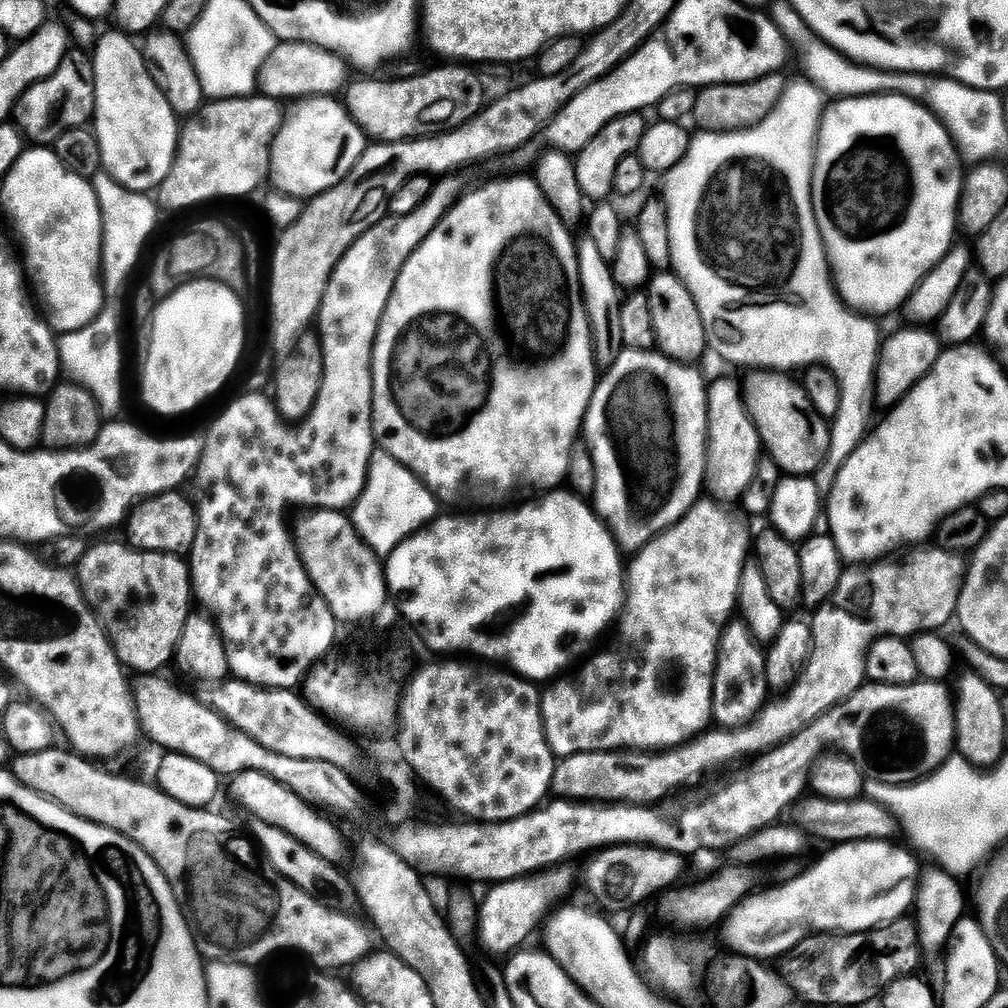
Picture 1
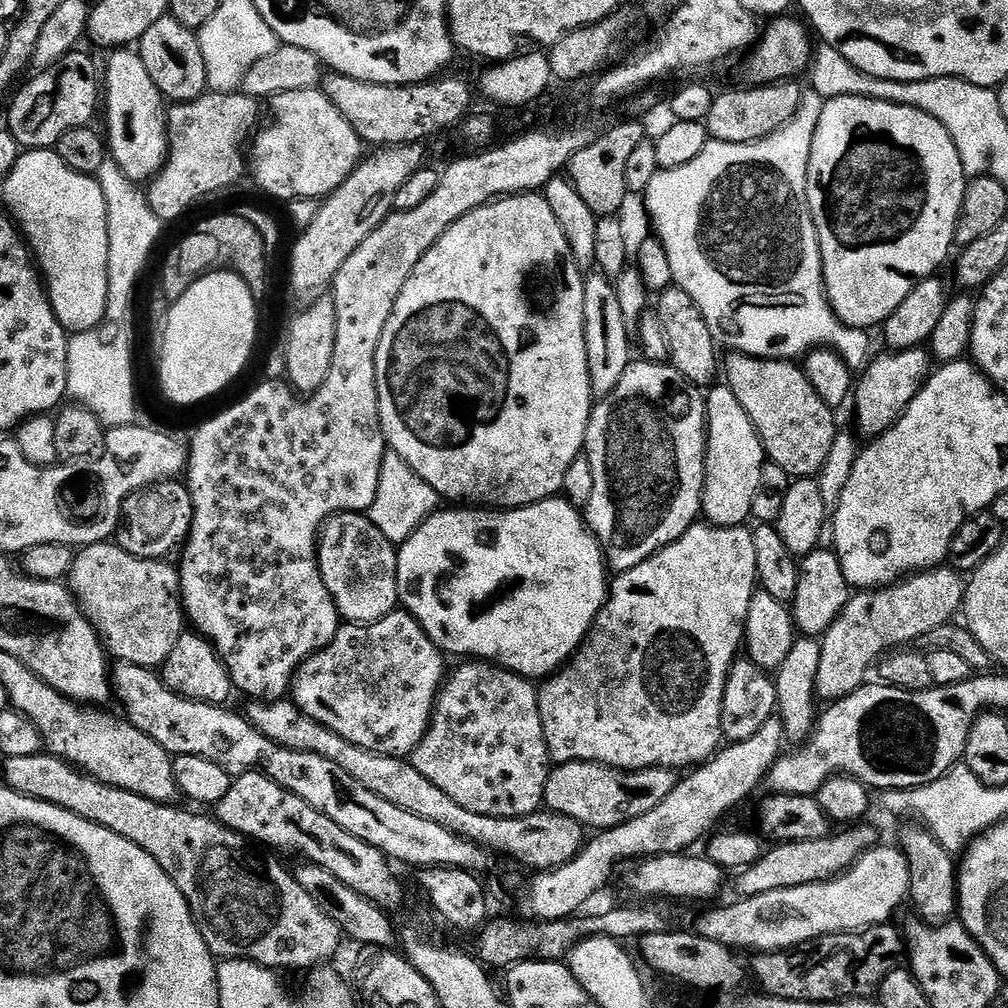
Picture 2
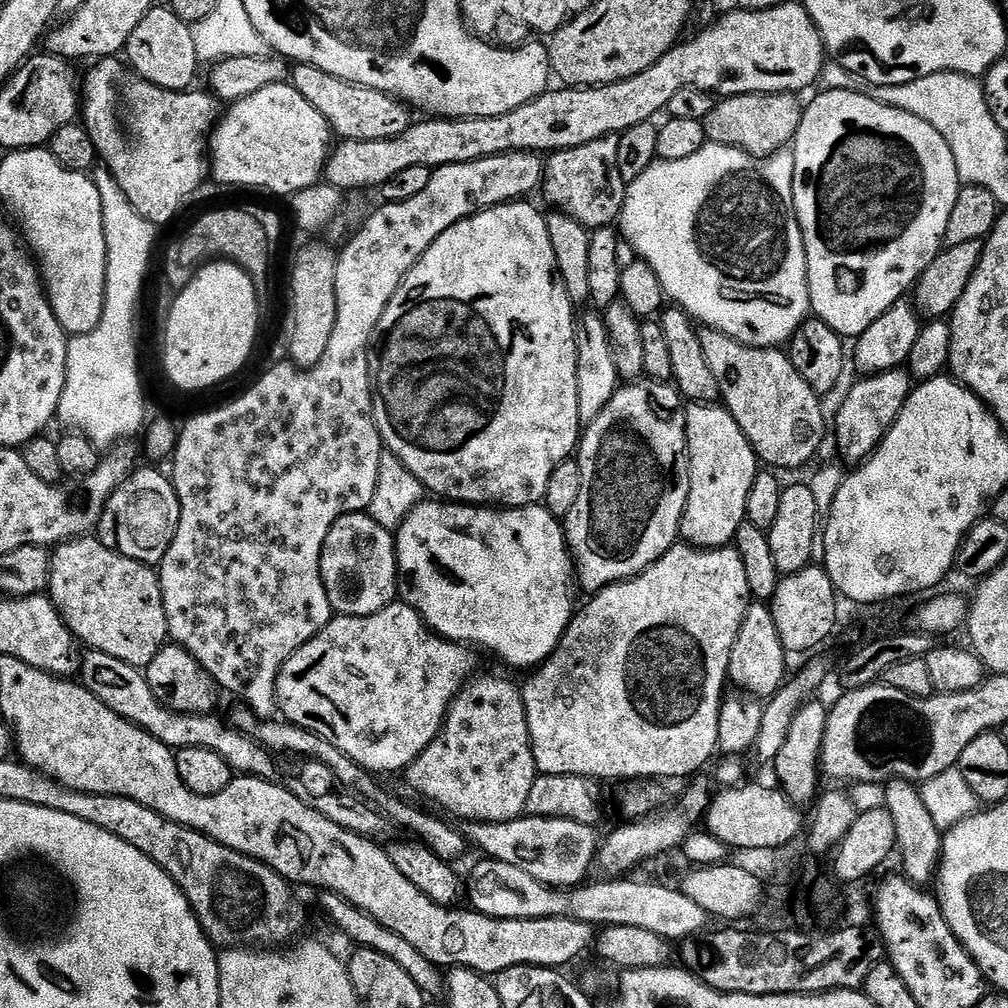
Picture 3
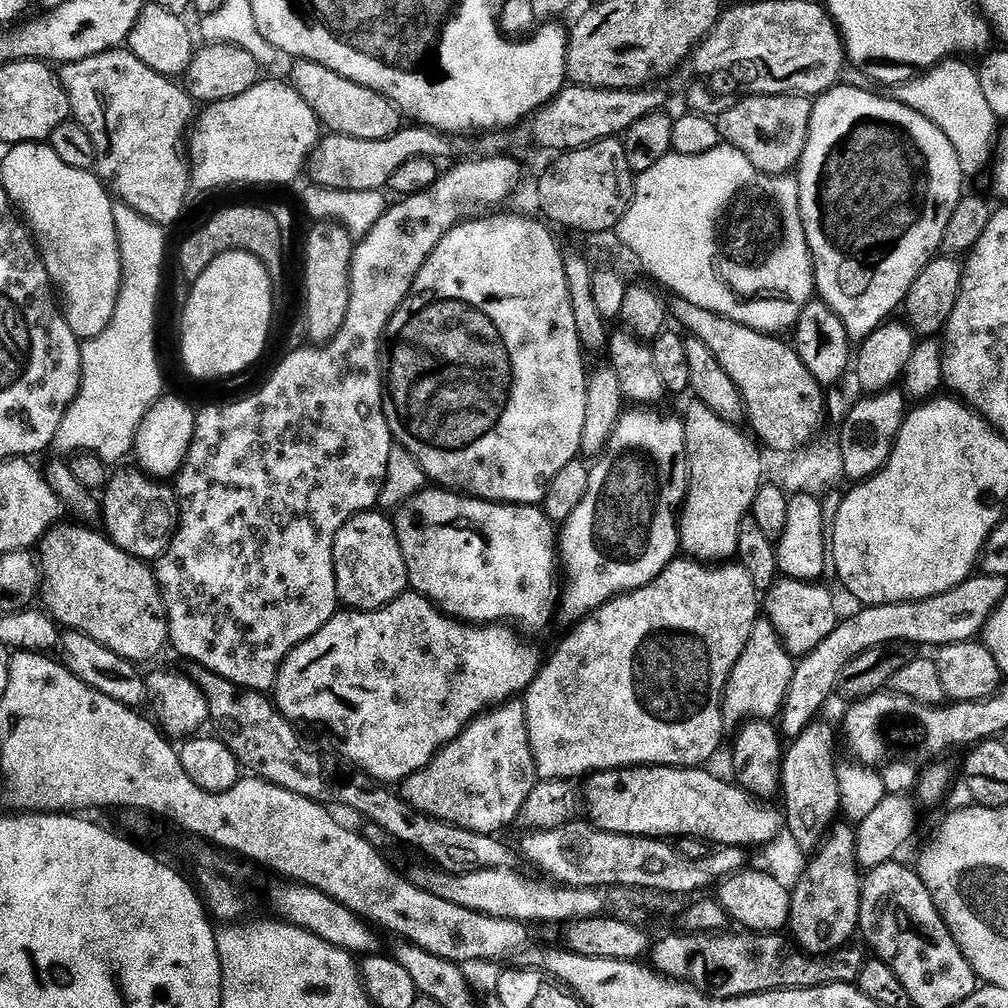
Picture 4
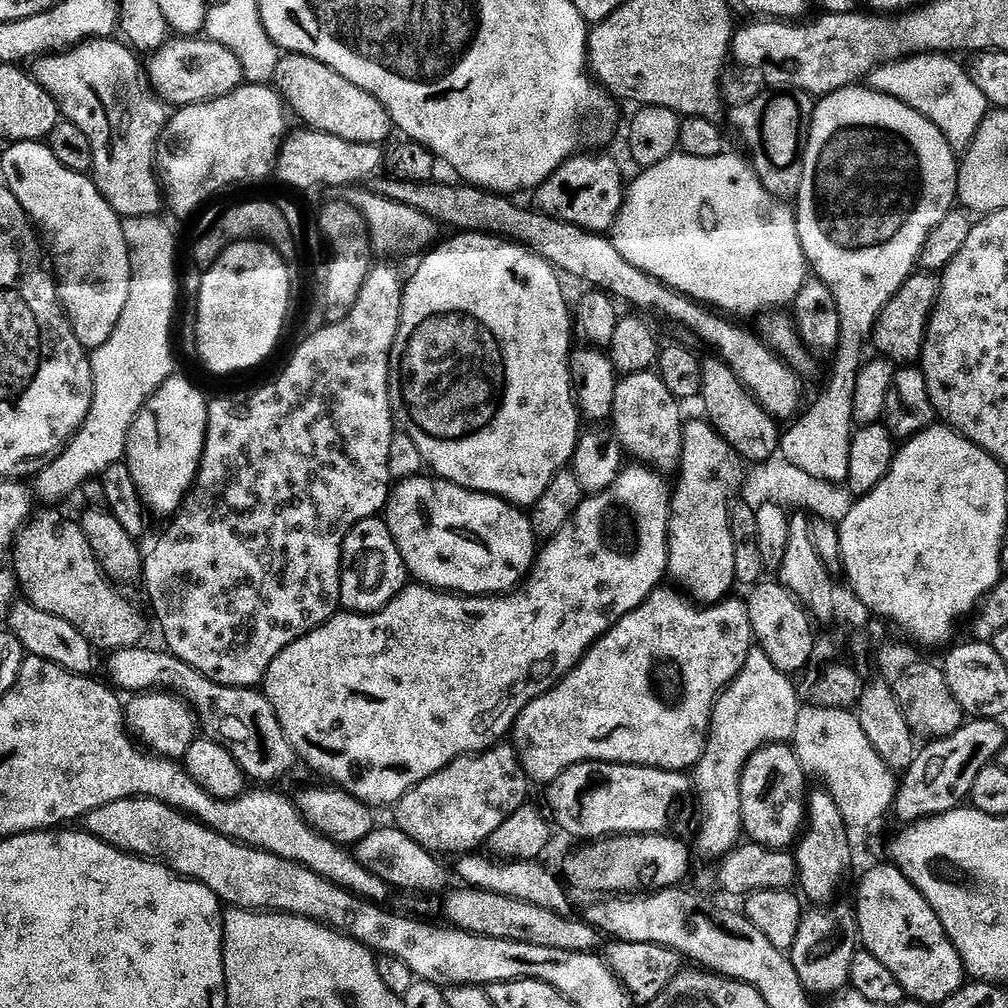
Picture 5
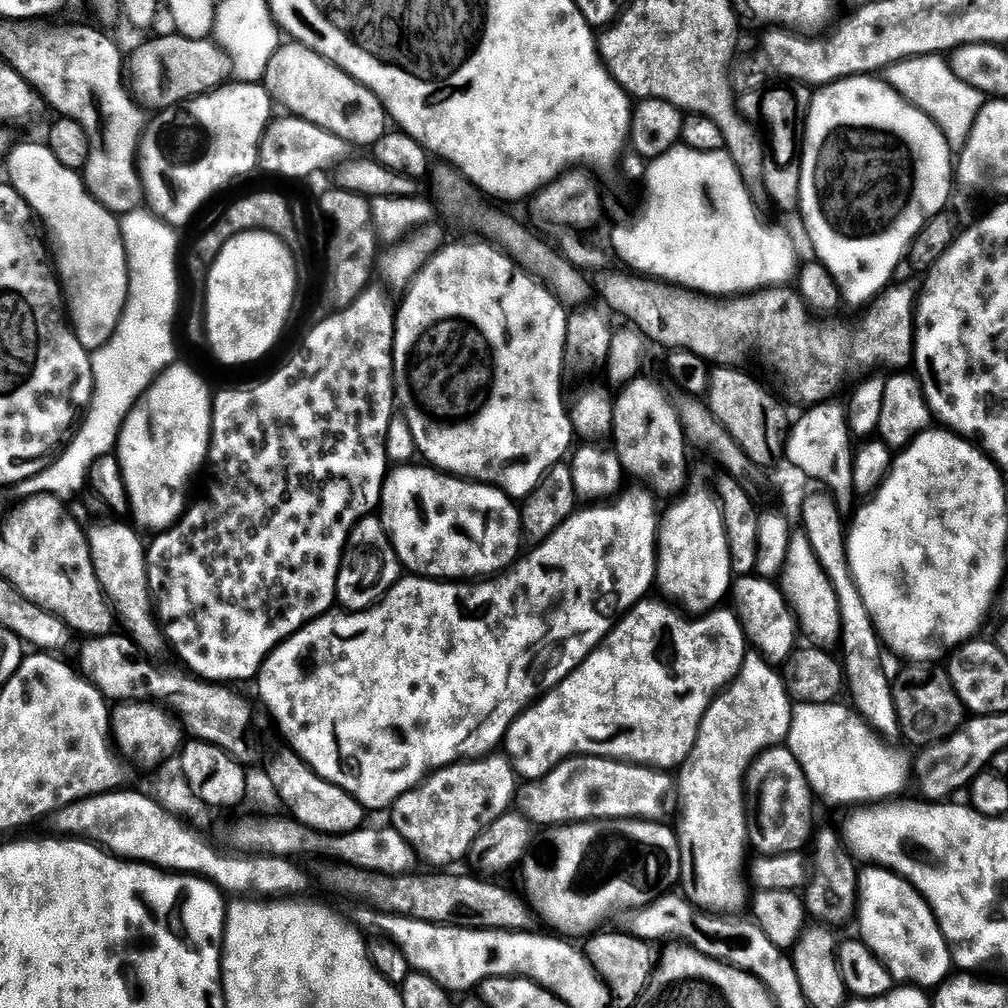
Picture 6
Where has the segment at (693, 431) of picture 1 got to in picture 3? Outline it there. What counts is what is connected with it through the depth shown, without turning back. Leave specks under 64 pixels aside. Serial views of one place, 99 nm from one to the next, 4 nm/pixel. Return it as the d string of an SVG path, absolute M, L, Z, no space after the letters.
M644 378L639 382L629 383L627 386L621 387L619 391L613 394L613 398L608 405L600 412L599 419L603 420L620 420L620 425L614 428L615 435L631 434L636 430L636 514L596 514L594 510L594 497L589 495L587 498L581 499L578 506L574 506L574 510L570 510L570 514L566 518L566 535L568 538L568 547L572 553L575 567L578 569L578 584L588 591L588 594L595 594L608 588L611 584L619 584L625 580L630 580L634 576L645 572L652 564L660 561L668 551L671 550L673 544L677 543L680 536L680 523L684 517L686 506L690 503L688 495L690 494L690 458L688 457L688 414L686 411L685 401L682 399L680 389L671 383L665 382L663 379Z

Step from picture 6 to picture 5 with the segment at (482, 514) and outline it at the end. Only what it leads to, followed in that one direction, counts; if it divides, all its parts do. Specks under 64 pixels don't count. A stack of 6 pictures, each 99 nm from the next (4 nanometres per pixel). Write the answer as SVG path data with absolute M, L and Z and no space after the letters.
M421 474L412 477L411 480L399 481L391 489L387 505L382 513L382 519L388 524L390 534L402 554L404 564L408 567L409 573L416 576L421 585L443 590L449 594L463 594L464 596L494 596L497 594L507 594L521 587L522 581L531 573L538 555L538 533L532 525L529 513L521 510L517 505L510 504L506 500L501 500L499 496L488 496L485 492L471 492L468 488L463 488L457 484L452 484L449 480L433 478L431 475Z

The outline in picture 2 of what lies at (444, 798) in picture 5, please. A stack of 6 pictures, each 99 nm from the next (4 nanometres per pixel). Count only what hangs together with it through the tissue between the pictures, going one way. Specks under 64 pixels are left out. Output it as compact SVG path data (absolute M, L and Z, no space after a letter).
M491 662L461 664L464 665L453 676L451 673L447 677L438 693L441 701L460 700L460 704L435 713L431 731L416 747L415 766L438 786L438 790L454 798L458 806L466 806L466 810L474 810L479 816L521 817L535 813L543 805L544 787L550 771L537 685L531 679Z

